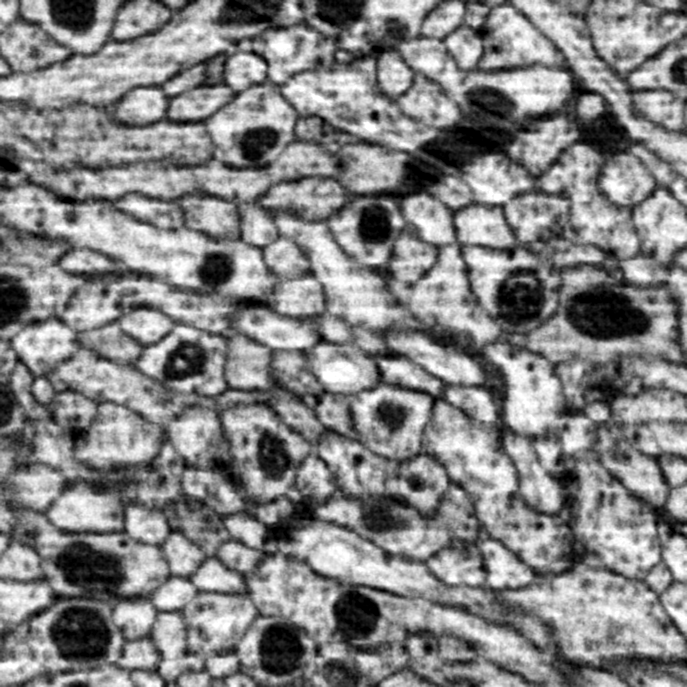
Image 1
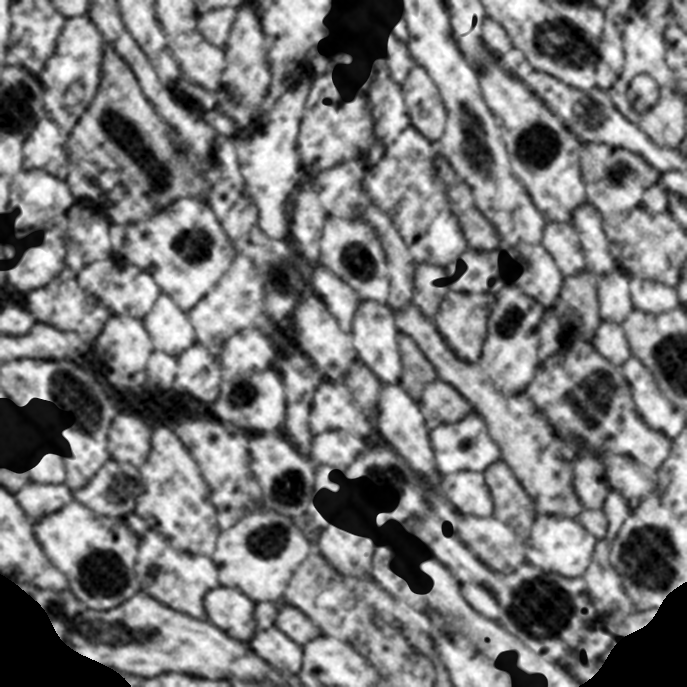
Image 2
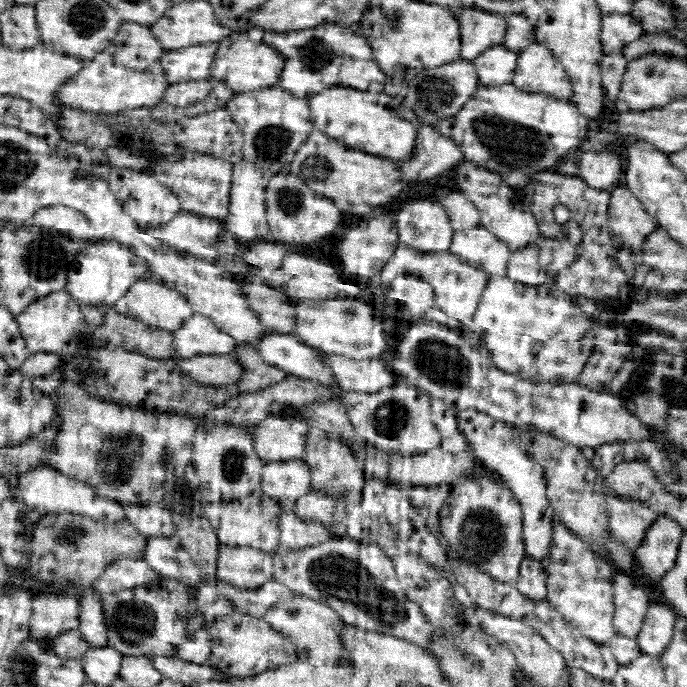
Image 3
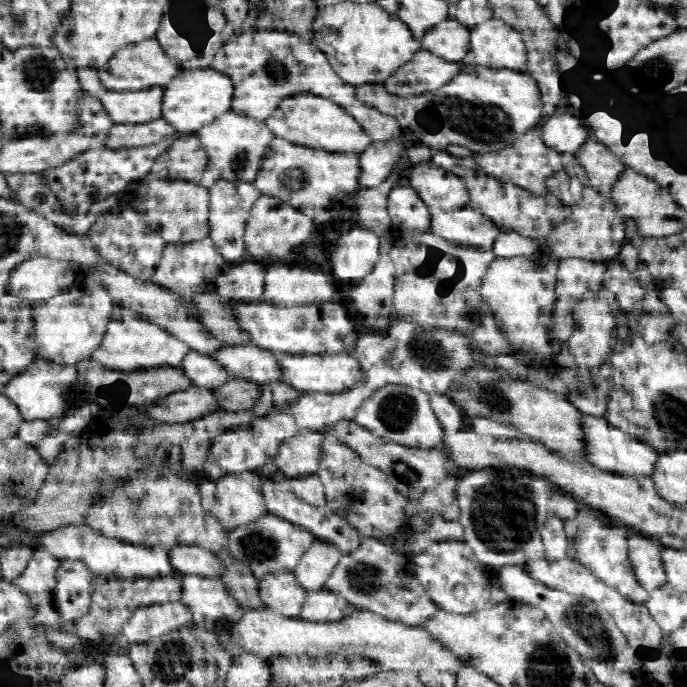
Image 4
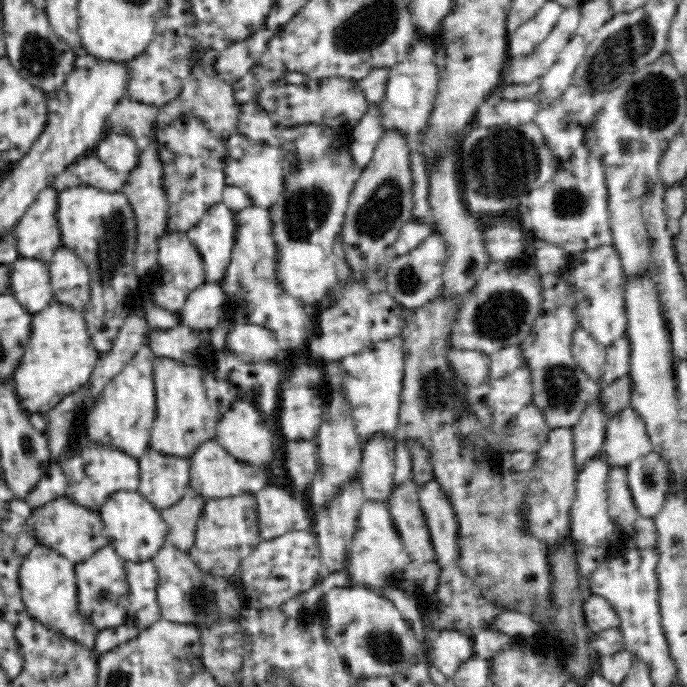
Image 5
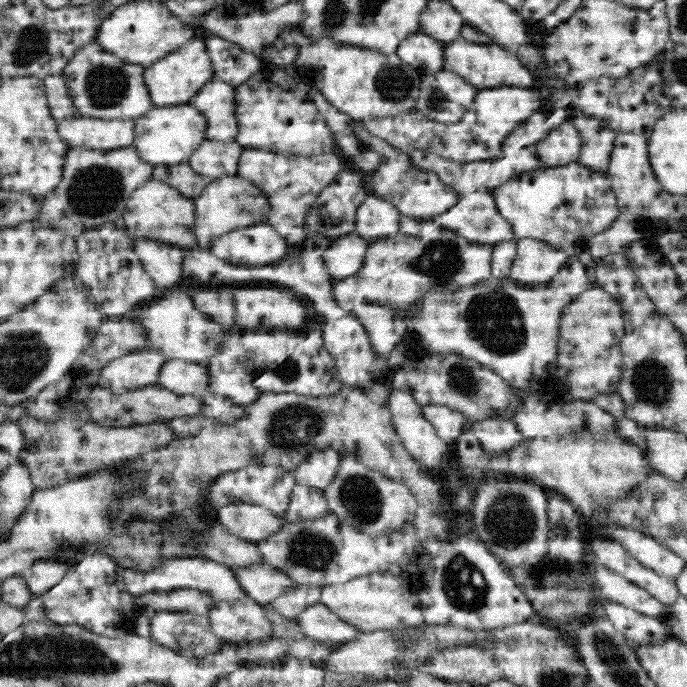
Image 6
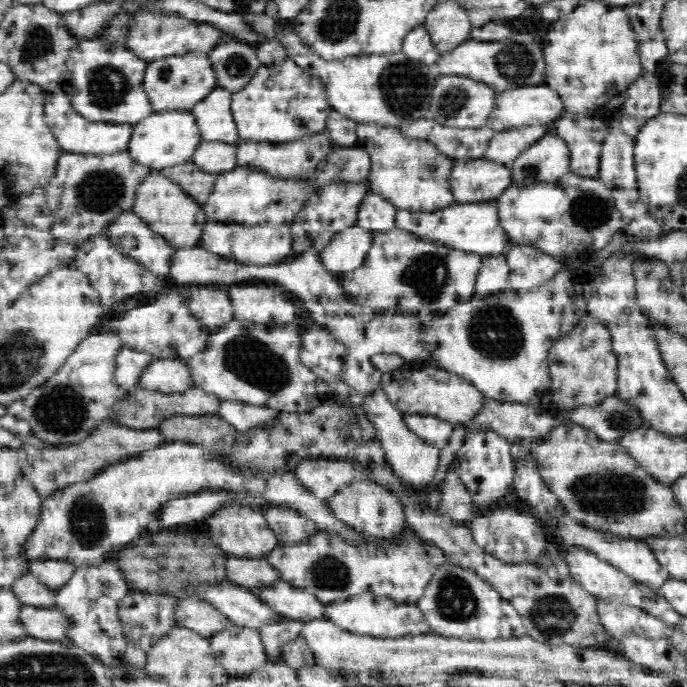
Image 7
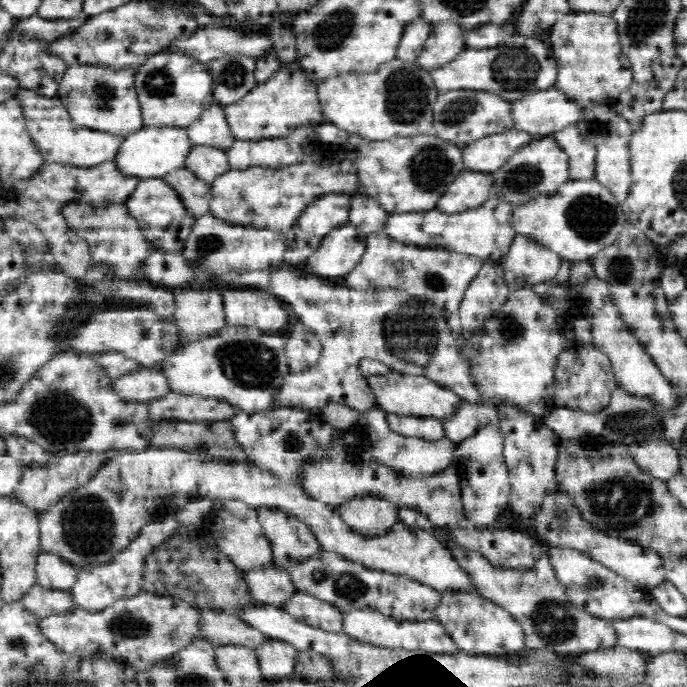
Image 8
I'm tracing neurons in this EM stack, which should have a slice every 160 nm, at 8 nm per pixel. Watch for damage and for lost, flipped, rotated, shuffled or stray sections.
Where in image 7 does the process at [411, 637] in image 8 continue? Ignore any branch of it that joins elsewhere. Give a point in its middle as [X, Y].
[376, 616]

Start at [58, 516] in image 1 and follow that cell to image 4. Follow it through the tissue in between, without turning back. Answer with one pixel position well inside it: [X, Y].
[102, 555]

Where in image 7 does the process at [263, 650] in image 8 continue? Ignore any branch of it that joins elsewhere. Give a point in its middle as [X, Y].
[275, 634]

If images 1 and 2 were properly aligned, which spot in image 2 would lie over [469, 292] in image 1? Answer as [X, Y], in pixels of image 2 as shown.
[220, 288]

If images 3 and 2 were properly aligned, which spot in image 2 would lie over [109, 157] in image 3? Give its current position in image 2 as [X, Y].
[414, 627]

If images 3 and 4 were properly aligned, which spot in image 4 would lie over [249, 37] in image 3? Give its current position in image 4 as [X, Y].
[206, 58]

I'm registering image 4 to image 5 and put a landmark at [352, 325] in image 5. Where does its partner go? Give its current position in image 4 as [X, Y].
[361, 354]

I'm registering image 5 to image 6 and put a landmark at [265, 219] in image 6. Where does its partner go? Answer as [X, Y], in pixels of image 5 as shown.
[221, 429]

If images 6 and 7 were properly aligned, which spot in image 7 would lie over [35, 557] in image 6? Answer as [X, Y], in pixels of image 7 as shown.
[43, 550]

